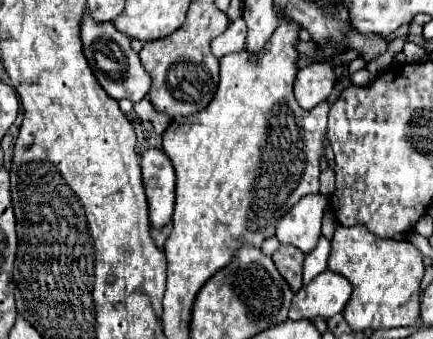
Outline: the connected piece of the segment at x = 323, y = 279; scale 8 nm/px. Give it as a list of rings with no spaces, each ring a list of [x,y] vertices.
[[[335,271],[319,273],[307,287],[295,293],[289,319],[329,319],[345,309],[351,297],[351,283]]]

